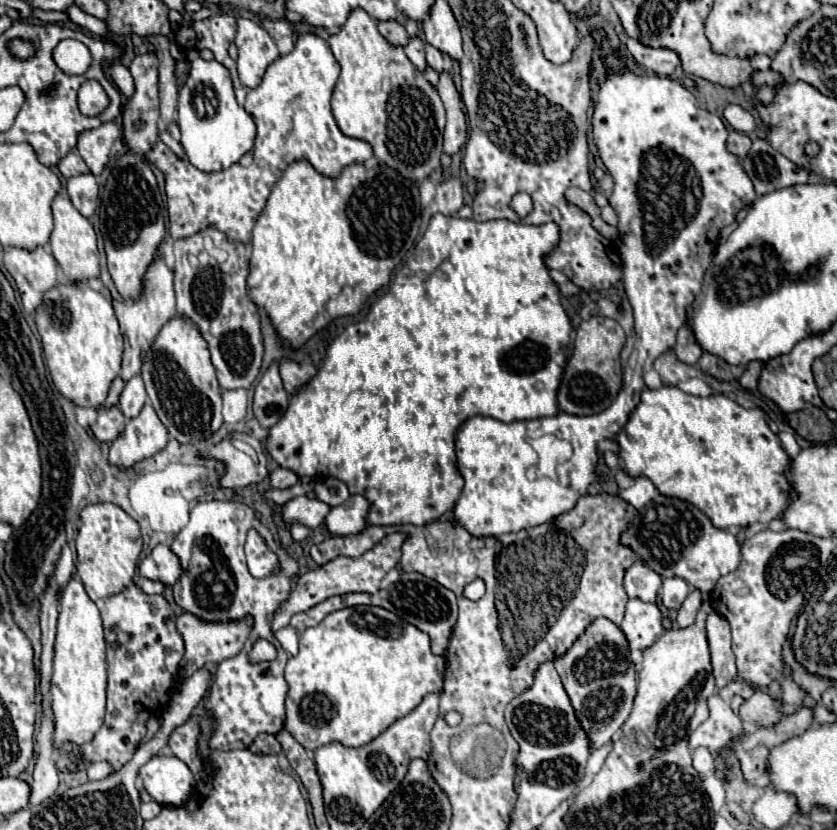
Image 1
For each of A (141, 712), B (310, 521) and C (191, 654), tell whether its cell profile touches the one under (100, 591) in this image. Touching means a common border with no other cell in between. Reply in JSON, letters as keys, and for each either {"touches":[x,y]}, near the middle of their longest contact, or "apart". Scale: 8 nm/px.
{"A":{"touches":[115,593]},"B":"apart","C":"apart"}

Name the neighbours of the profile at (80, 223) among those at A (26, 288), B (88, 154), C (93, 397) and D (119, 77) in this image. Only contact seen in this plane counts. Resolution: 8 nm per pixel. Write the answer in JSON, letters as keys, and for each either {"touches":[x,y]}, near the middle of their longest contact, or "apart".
{"A":{"touches":[55,259]},"B":"apart","C":{"touches":[76,282]},"D":"apart"}

